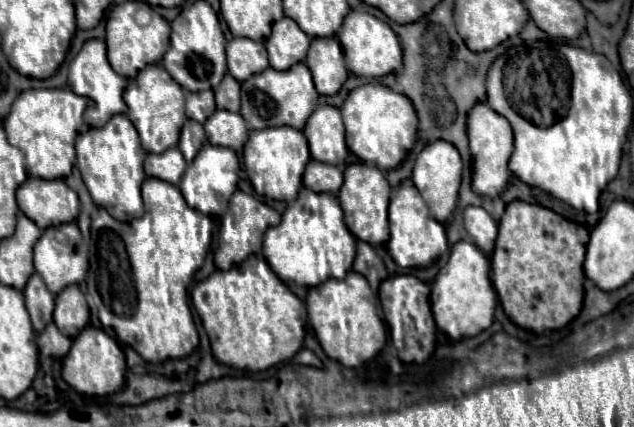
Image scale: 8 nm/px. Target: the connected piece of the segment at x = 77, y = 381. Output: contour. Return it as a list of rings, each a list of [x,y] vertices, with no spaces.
[[[88,325],[76,335],[72,349],[68,351],[68,357],[64,357],[62,379],[82,395],[104,397],[122,387],[124,371],[126,371],[126,361],[118,343],[112,337],[108,337],[102,329]]]

